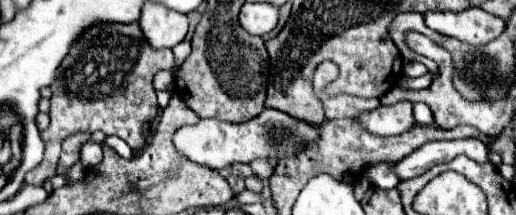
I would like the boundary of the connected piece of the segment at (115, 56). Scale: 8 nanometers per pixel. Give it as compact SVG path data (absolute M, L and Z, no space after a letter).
M98 23L88 27L88 31L82 31L80 39L76 39L60 63L56 71L56 79L50 85L52 97L50 97L50 127L42 133L42 139L46 143L44 159L42 163L32 169L26 175L26 183L42 185L48 177L56 175L56 165L60 159L60 145L66 137L72 137L76 133L94 133L102 131L106 135L118 135L124 139L134 151L140 151L146 145L144 125L152 123L158 117L158 101L156 101L156 89L152 87L152 77L162 69L174 67L174 55L170 49L152 49L148 41L144 39L138 23Z

